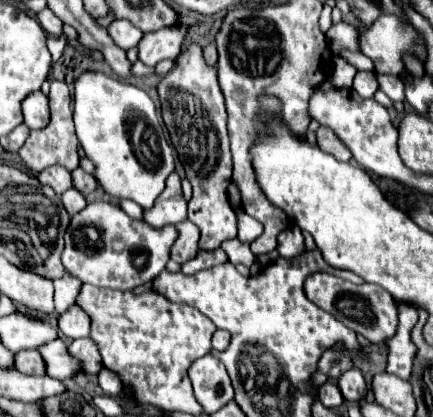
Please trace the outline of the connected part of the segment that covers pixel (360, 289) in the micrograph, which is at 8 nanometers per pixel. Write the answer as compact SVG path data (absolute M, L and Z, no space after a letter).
M318 272L308 276L306 296L316 306L330 312L336 320L342 320L342 324L346 324L356 334L362 334L372 344L382 344L396 332L398 326L396 302L392 300L392 296L388 296L388 292L384 292L384 288L376 288L376 284L352 284L342 278L340 284L334 284L334 278L330 278L324 272Z

